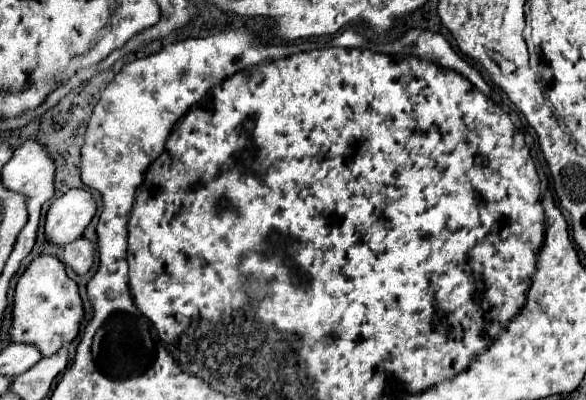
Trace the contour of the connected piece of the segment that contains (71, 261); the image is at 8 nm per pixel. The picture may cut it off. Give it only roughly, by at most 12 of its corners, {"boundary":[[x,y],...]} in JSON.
{"boundary":[[85,237],[65,247],[63,263],[85,275],[93,265],[93,243]]}

